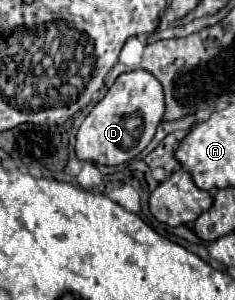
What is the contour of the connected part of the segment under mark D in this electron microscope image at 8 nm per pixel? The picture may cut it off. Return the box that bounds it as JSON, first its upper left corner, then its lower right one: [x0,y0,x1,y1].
[76,70,164,166]

